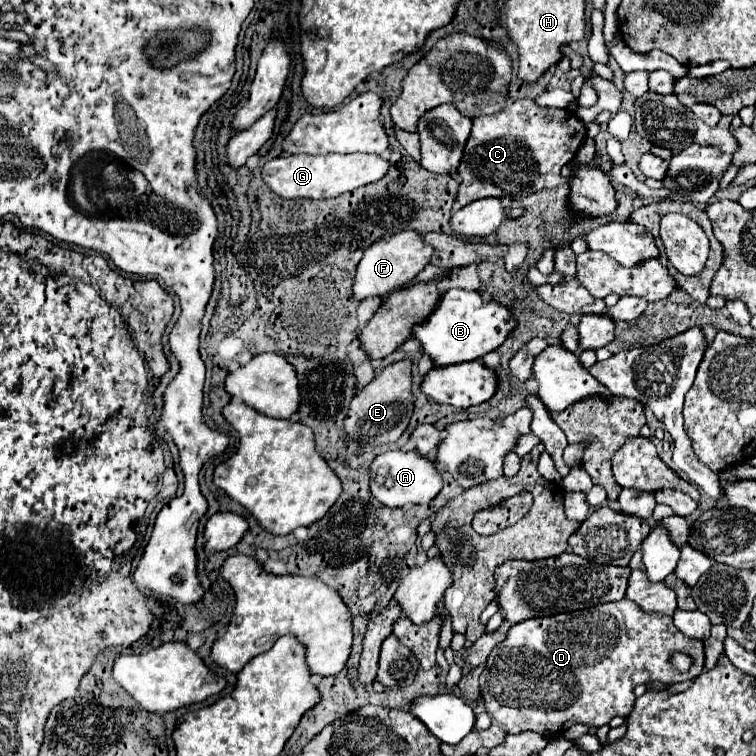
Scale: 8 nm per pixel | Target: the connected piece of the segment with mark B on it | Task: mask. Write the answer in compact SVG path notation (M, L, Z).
M449 289L431 317L425 323L415 325L413 335L421 341L423 351L435 361L435 365L457 365L481 359L503 345L515 327L507 319L511 319L511 311L505 305L497 301L485 301L477 291Z

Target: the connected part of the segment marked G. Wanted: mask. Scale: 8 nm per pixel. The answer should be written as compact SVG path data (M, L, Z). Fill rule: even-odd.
M351 153L351 155L279 155L263 167L263 181L285 199L329 199L353 191L361 185L383 179L389 169L389 161L373 153Z

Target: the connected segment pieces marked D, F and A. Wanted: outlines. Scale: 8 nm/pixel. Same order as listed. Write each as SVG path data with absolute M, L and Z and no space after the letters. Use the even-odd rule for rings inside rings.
M621 599L615 603L603 603L587 611L559 613L551 617L525 619L523 623L511 625L507 639L491 651L487 667L481 673L481 695L489 715L503 725L507 733L535 731L539 735L559 735L575 723L585 723L589 727L607 725L613 717L627 717L633 709L635 695L633 689L647 681L663 683L681 683L697 677L703 671L703 641L685 637L675 625L673 617L655 615L643 611L637 603ZM685 651L695 653L697 663L689 671L677 671L669 659L673 653Z
M401 231L395 235L385 235L383 239L367 247L363 259L359 261L353 283L353 297L357 301L363 301L373 295L387 297L391 291L409 285L417 277L417 273L423 271L423 267L429 263L431 255L433 255L433 247L427 245L417 231Z
M387 451L375 457L371 463L371 493L387 507L405 507L433 501L443 487L441 473L431 459L417 455L415 451Z

